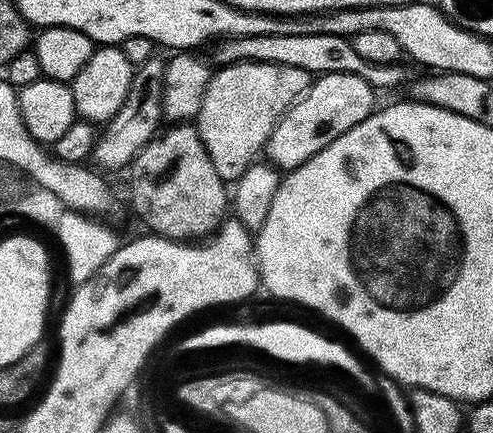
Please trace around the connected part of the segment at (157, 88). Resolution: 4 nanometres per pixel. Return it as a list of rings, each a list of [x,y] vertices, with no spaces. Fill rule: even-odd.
[[[152,57],[140,67],[134,68],[129,93],[121,105],[121,109],[112,119],[108,119],[102,131],[95,140],[95,148],[90,158],[96,168],[104,167],[107,171],[119,171],[130,168],[131,163],[141,153],[141,149],[151,139],[154,139],[160,130],[159,121],[163,115],[163,71],[164,60]],[[104,130],[104,131],[103,131]],[[95,161],[95,162],[94,162]]]

